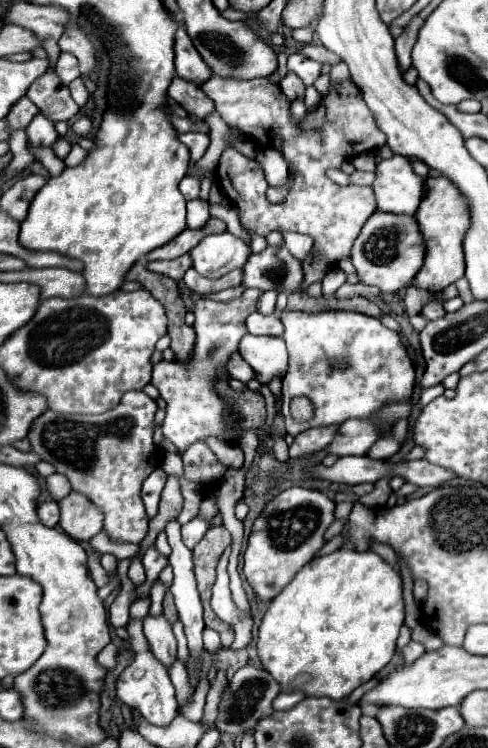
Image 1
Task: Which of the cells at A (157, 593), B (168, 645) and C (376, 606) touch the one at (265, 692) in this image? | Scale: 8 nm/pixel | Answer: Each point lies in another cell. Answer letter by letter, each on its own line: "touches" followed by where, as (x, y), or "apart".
A: apart
B: apart
C: touches (271, 677)

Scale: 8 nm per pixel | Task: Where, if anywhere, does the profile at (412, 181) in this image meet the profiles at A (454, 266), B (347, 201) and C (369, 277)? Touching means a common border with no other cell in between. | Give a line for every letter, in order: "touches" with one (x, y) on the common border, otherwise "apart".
A: touches (422, 197)
B: touches (375, 197)
C: touches (394, 213)

